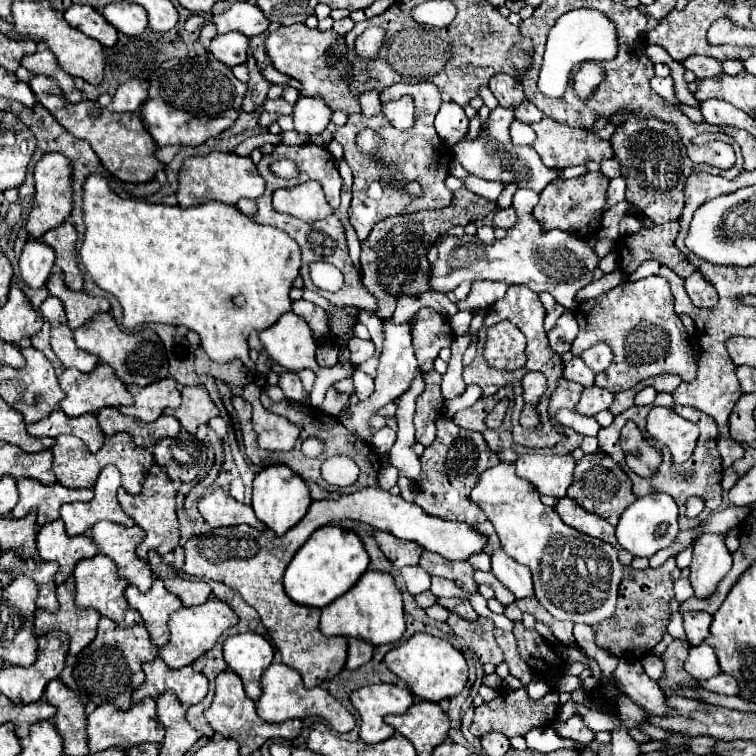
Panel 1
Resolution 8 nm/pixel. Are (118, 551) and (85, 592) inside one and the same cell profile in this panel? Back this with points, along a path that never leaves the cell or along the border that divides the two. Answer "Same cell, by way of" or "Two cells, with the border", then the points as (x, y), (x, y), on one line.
Two cells, with the border (99, 553), (106, 555), (108, 558), (111, 558), (114, 561), (114, 564), (117, 568), (118, 576), (122, 580), (125, 580), (129, 585)

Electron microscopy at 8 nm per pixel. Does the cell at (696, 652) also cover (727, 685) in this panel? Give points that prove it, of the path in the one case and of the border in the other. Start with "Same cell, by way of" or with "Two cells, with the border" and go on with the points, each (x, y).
Two cells, with the border (699, 683), (702, 680), (708, 680), (708, 678), (713, 678), (714, 676), (717, 676), (721, 671)

